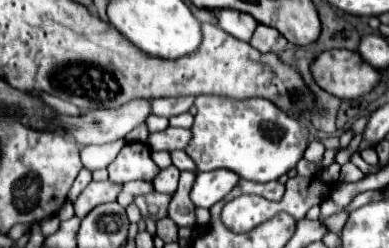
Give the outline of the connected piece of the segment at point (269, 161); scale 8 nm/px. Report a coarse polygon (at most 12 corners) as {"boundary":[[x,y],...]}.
{"boundary":[[200,95],[186,153],[266,183],[304,157],[268,99]]}

